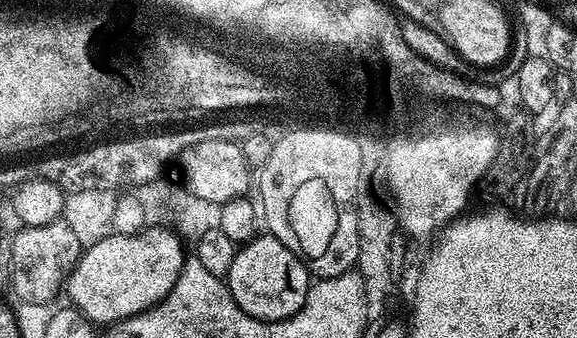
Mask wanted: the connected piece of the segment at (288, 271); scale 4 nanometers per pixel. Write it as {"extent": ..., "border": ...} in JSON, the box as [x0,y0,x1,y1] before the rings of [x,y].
{"extent":[225,236,313,322],"border":[[[255,236],[244,241],[236,249],[235,259],[229,268],[225,281],[231,289],[233,300],[246,314],[254,318],[260,318],[262,322],[280,322],[282,318],[293,317],[302,308],[313,278],[308,271],[306,262],[299,257],[298,253],[284,239],[274,236],[268,236],[268,238]]]}

